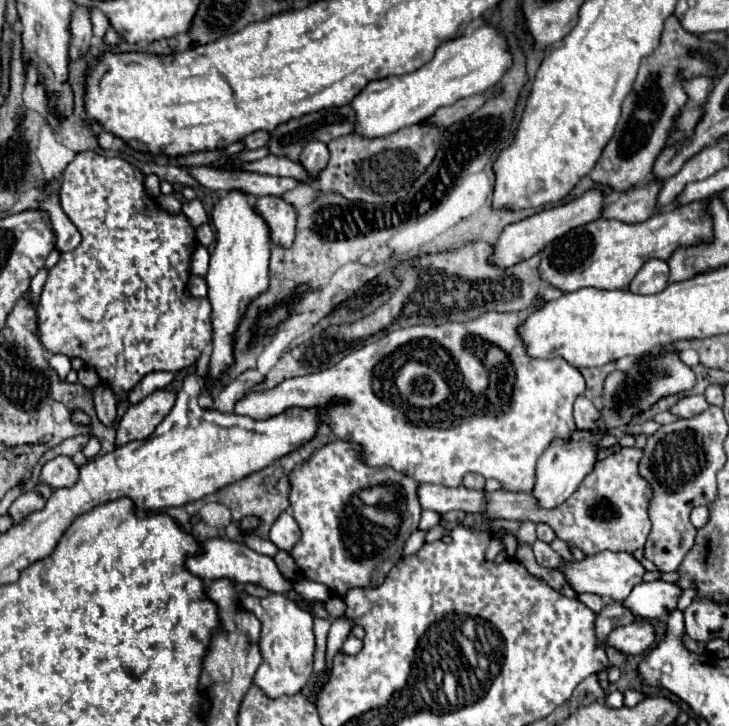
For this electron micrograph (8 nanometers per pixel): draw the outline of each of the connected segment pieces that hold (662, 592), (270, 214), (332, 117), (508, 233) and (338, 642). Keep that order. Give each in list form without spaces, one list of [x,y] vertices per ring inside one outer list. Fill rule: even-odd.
[[[652,581],[640,583],[632,589],[632,593],[622,601],[622,605],[632,611],[638,619],[658,619],[676,609],[678,597],[682,595],[680,587],[674,583]]]
[[[258,197],[256,211],[264,217],[270,229],[270,241],[280,247],[290,247],[296,229],[294,207],[280,197]]]
[[[344,105],[344,107],[334,107],[334,109],[324,109],[324,111],[316,111],[316,113],[308,113],[300,119],[292,119],[292,121],[286,121],[282,125],[278,125],[274,131],[270,131],[270,141],[268,141],[268,151],[272,155],[282,155],[282,157],[288,157],[292,161],[298,161],[304,145],[308,141],[322,141],[322,143],[330,143],[332,139],[336,137],[342,137],[342,135],[348,135],[352,133],[354,129],[354,123],[356,123],[356,115],[352,111],[350,105]]]
[[[590,189],[582,197],[570,201],[570,203],[564,203],[564,205],[558,205],[552,209],[542,209],[542,211],[514,223],[514,225],[508,225],[502,231],[498,243],[494,245],[494,251],[490,253],[488,263],[498,267],[498,269],[508,269],[520,261],[526,261],[528,257],[540,253],[550,241],[562,237],[570,229],[576,229],[580,225],[586,225],[586,223],[598,219],[600,213],[602,213],[602,193],[598,189]]]
[[[340,617],[340,619],[332,621],[332,627],[330,627],[330,633],[328,633],[328,651],[326,651],[326,665],[328,667],[330,667],[332,657],[342,649],[342,643],[348,639],[350,629],[354,625],[356,623],[352,619],[348,619],[348,617]]]

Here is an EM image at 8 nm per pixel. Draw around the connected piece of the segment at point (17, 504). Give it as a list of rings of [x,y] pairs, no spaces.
[[[24,491],[24,493],[12,503],[12,507],[8,509],[8,513],[12,515],[14,523],[20,523],[26,515],[30,515],[30,513],[34,513],[34,511],[40,511],[44,505],[46,505],[46,499],[44,499],[40,493],[36,493],[36,491]]]

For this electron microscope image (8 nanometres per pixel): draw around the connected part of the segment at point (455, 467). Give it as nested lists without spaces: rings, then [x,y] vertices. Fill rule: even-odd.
[[[536,295],[528,309],[516,313],[488,311],[464,323],[448,321],[444,325],[412,325],[390,331],[378,341],[352,351],[332,369],[286,379],[270,391],[248,393],[248,397],[236,403],[234,411],[252,419],[268,419],[292,407],[318,407],[322,409],[320,417],[328,419],[332,433],[340,441],[360,447],[362,461],[368,467],[390,467],[418,483],[444,487],[458,487],[462,477],[472,471],[484,479],[500,481],[504,491],[528,493],[534,485],[536,461],[544,449],[556,437],[568,439],[576,431],[572,401],[586,389],[582,373],[562,357],[528,357],[518,327],[540,305],[544,301]],[[330,401],[336,401],[336,405],[328,407]]]

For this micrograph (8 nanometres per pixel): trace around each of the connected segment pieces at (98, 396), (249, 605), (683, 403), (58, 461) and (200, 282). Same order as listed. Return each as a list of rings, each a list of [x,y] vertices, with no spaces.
[[[100,383],[98,389],[94,391],[94,409],[96,409],[98,419],[106,427],[116,423],[116,397],[108,385]]]
[[[244,593],[238,599],[240,609],[254,613],[254,617],[262,623],[260,631],[260,653],[262,663],[254,675],[254,683],[264,691],[266,697],[276,699],[280,695],[298,693],[312,675],[314,661],[314,631],[312,631],[312,615],[302,611],[292,599],[282,593],[270,593],[264,599],[252,597]]]
[[[688,395],[688,397],[682,397],[676,405],[672,405],[670,413],[676,417],[694,417],[704,413],[706,409],[708,409],[708,403],[704,395]]]
[[[54,457],[42,467],[40,473],[40,483],[50,485],[52,489],[64,487],[64,485],[74,485],[78,481],[78,467],[70,457]]]
[[[190,275],[190,281],[188,281],[188,295],[190,295],[190,297],[206,297],[206,293],[208,293],[206,281],[204,281],[202,277]]]

